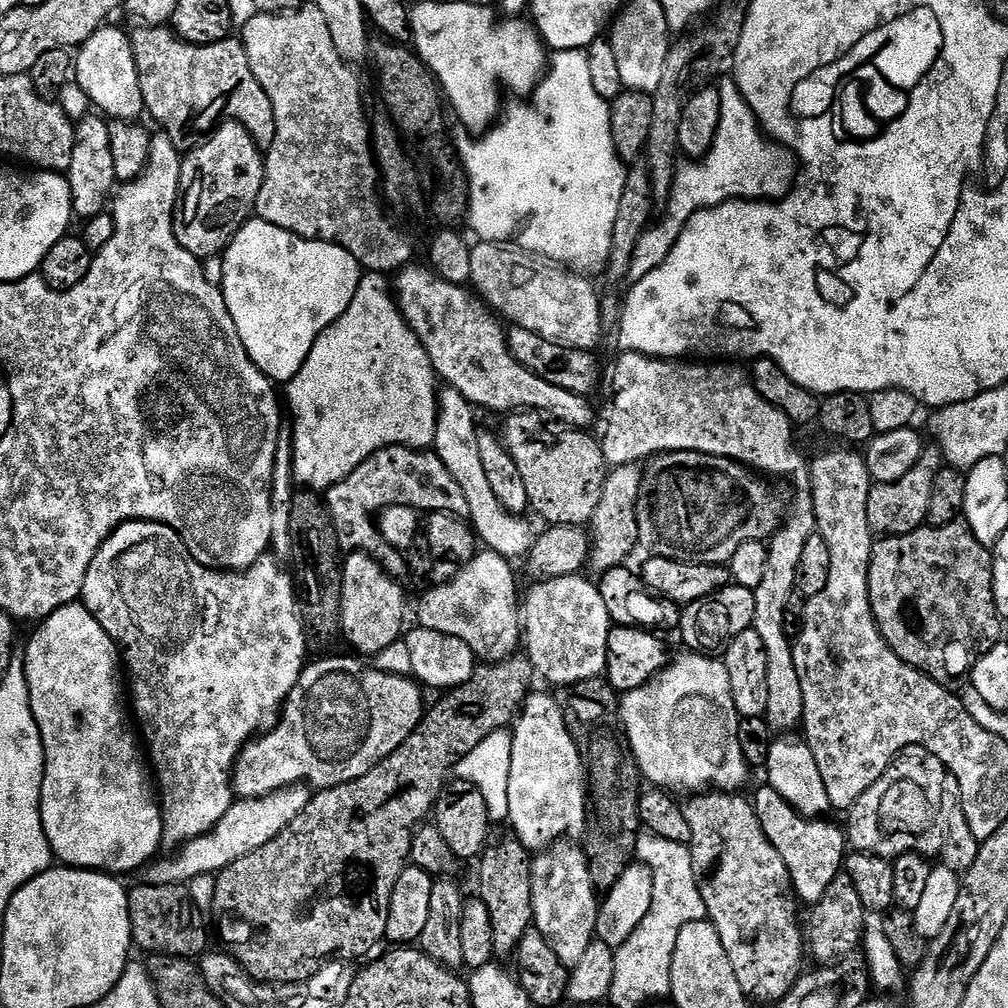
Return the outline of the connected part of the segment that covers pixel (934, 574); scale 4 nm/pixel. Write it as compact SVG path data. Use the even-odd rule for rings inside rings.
M961 518L937 528L916 528L910 534L886 536L872 545L868 567L868 597L880 633L894 654L933 680L949 682L971 669L977 656L989 652L1001 639L1002 617L996 610L992 581L993 553L984 548Z

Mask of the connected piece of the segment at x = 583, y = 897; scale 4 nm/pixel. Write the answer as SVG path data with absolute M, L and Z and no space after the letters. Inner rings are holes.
M556 842L551 845L552 848L549 852L544 852L541 856L537 855L532 861L532 918L534 921L534 927L542 933L550 943L552 943L552 949L554 954L558 954L558 958L564 963L565 966L571 966L578 962L578 958L582 958L582 954L586 954L588 948L593 947L594 937L596 936L596 914L598 911L598 896L594 891L594 885L592 883L592 874L590 871L590 865L588 858L583 847L579 848L579 843L576 842Z

